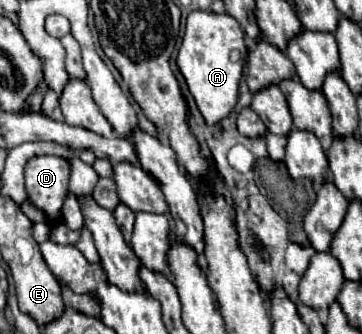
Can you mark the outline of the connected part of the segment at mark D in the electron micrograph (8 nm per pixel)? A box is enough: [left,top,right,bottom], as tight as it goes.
[24,156,70,226]

